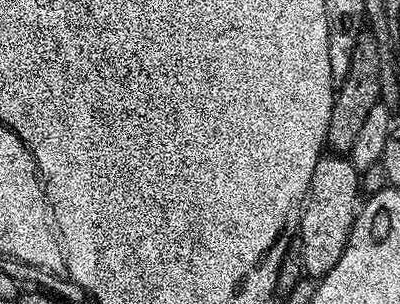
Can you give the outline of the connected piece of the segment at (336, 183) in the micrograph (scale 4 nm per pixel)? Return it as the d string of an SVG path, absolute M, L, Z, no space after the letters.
M327 153L320 158L307 197L303 200L297 232L297 246L303 258L303 270L308 276L321 277L341 261L341 253L349 241L349 233L361 206L360 174L350 158L342 154Z

